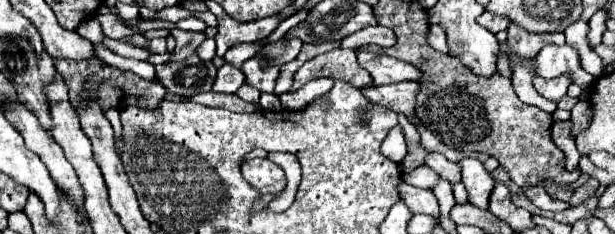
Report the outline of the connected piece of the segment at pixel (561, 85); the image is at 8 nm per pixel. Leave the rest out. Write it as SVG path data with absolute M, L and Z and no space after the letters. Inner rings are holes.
M563 74L555 80L543 80L541 76L535 76L533 78L533 88L547 100L553 100L557 102L559 98L563 98L567 94L567 86L571 84L569 80L569 74Z

